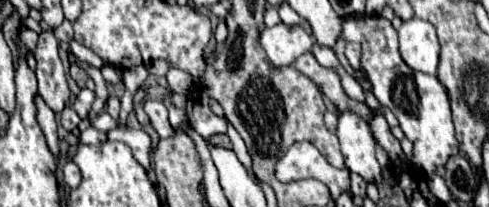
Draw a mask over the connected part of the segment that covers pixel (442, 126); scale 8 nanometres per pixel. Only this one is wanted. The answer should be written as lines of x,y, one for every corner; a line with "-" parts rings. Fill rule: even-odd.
352,17
344,21
342,33
346,41
356,41
362,45
362,71
372,85
374,97
392,109
406,139
412,141
412,165
426,175
432,175
436,167
446,165
452,155
458,155
458,141
454,137
446,89
434,75
414,73
402,61
398,53
398,35
390,21
382,17

